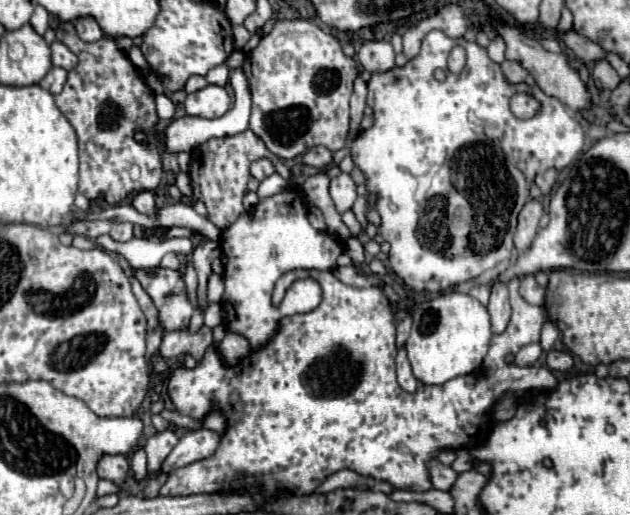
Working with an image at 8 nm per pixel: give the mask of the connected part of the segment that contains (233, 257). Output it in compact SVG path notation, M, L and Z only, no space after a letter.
M286 189L276 193L274 197L266 197L260 199L260 203L252 209L242 213L230 227L226 227L220 233L220 247L222 253L226 255L226 267L224 267L224 295L222 295L222 309L224 309L224 323L226 323L226 331L228 333L242 333L242 337L246 337L250 341L250 349L258 349L262 345L260 333L256 333L256 325L258 321L262 321L266 317L268 305L270 305L270 297L272 297L272 289L276 285L276 281L292 271L292 269L318 269L318 271L334 271L336 269L336 259L344 253L344 243L336 241L332 235L316 231L308 217L308 207L302 199L302 195L296 189Z

